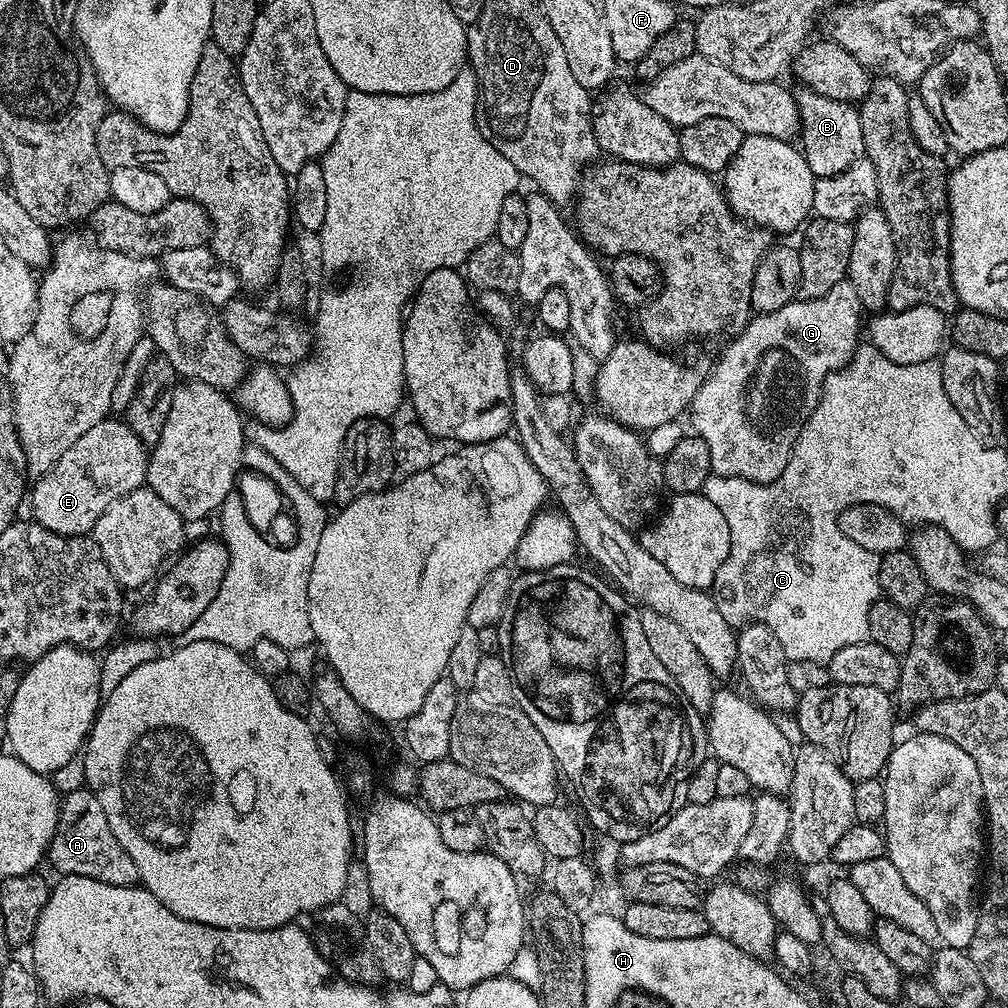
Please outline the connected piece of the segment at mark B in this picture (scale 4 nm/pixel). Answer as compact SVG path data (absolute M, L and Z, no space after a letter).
M800 86L794 92L796 109L800 115L798 144L802 149L812 175L833 176L840 174L864 156L862 122L859 111L851 104L843 104L834 98L822 98L822 94L810 92Z

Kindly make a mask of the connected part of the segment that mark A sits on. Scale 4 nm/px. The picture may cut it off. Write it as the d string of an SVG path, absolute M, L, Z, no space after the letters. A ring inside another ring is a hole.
M87 787L63 793L46 860L64 876L94 878L98 882L114 886L132 886L140 878L138 866L134 866L134 858L130 858L130 854L126 854L126 850L118 846L118 838L114 838L98 798Z

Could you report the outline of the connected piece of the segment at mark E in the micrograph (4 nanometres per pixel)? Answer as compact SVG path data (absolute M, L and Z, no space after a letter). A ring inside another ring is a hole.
M105 418L98 426L90 426L90 430L54 462L51 470L31 485L31 519L54 534L88 536L110 502L145 483L148 458L146 445L130 430L128 423L120 418Z

